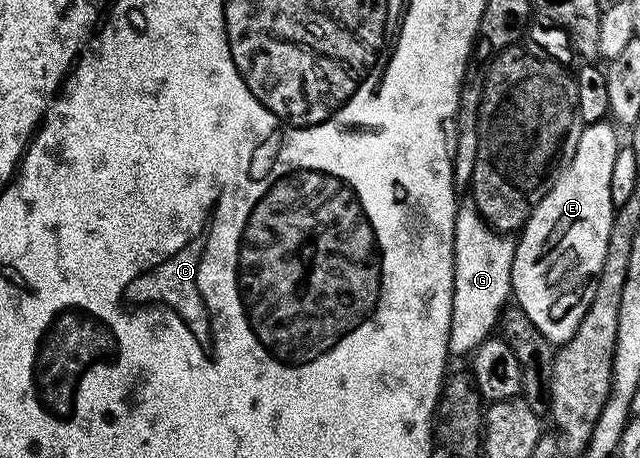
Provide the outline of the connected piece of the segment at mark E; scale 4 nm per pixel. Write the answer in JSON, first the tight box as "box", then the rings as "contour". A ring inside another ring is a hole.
{"box":[511,120,619,347],"contour":[[[608,120],[597,121],[594,125],[582,128],[579,147],[575,147],[575,159],[571,159],[551,191],[547,191],[545,198],[533,208],[529,220],[520,230],[521,238],[518,236],[515,241],[517,250],[511,271],[512,296],[516,304],[526,312],[527,318],[557,347],[575,335],[593,298],[593,286],[603,267],[603,255],[607,255],[607,235],[611,235],[615,212],[611,199],[611,167],[615,167],[615,155],[619,148],[616,131]]]}

